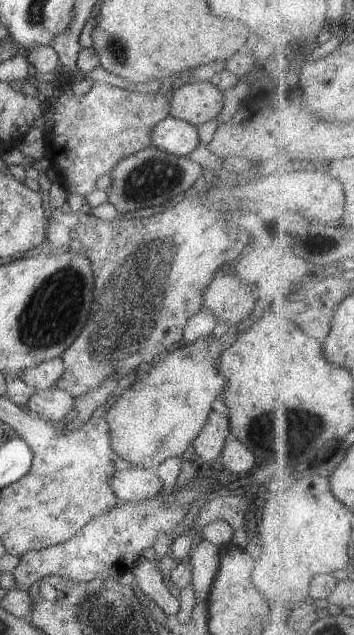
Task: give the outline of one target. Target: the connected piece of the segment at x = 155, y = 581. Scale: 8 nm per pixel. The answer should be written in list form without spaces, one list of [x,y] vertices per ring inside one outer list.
[[[140,556],[128,574],[136,579],[136,585],[143,594],[146,594],[151,601],[154,601],[157,607],[166,615],[175,615],[177,613],[178,600],[166,588],[165,579],[162,578],[155,563],[149,562],[143,556]]]

